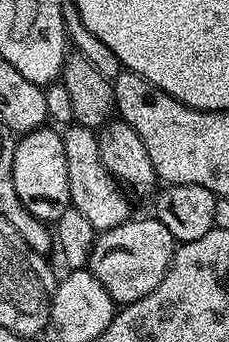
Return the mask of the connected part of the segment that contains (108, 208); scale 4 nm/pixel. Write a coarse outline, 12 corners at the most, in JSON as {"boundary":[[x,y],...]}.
{"boundary":[[98,135],[63,137],[72,209],[98,232],[128,222],[130,195],[101,163]]}

